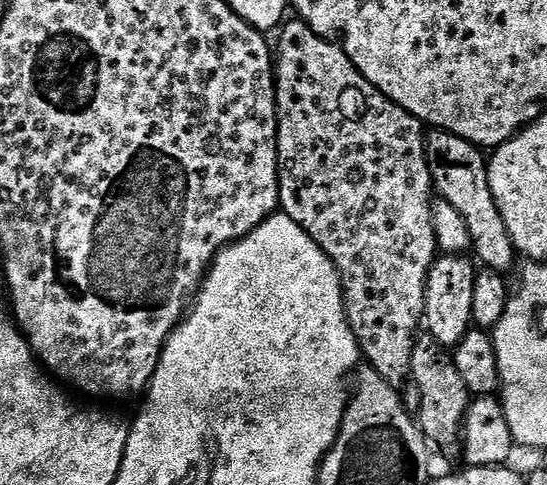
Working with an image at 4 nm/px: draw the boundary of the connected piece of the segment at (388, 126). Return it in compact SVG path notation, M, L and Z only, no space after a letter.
M292 19L293 21L286 20L280 26L279 34L281 38L278 39L277 45L275 41L275 84L277 86L277 178L279 179L279 195L281 200L279 202L280 212L287 214L291 219L295 219L295 223L299 223L299 227L303 227L303 231L307 231L307 235L311 235L311 239L328 255L331 260L337 264L337 270L341 272L341 291L345 299L345 313L349 316L349 325L353 329L353 333L357 337L358 343L361 345L361 352L364 360L384 379L388 385L392 385L394 389L401 391L404 390L404 385L410 384L413 372L411 371L411 357L413 355L413 348L419 336L419 330L422 328L425 320L425 284L429 278L429 268L433 266L433 262L439 256L437 248L437 239L435 237L435 227L433 226L433 202L435 200L435 190L433 187L433 180L431 179L431 171L429 164L425 158L425 138L427 136L426 130L423 128L422 122L418 121L416 117L407 112L403 107L399 107L389 97L383 96L372 83L351 63L351 59L345 54L342 46L325 40L315 32L307 22L300 19Z

